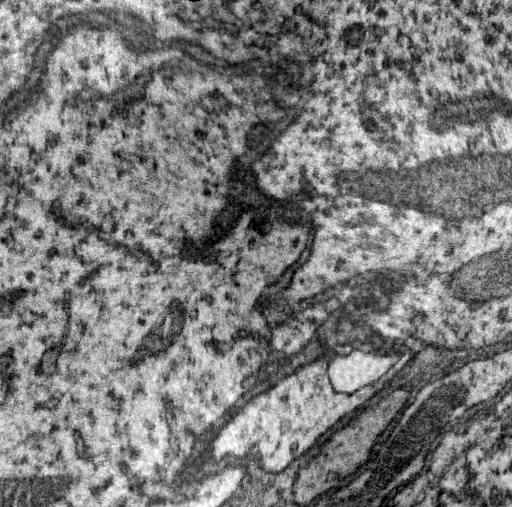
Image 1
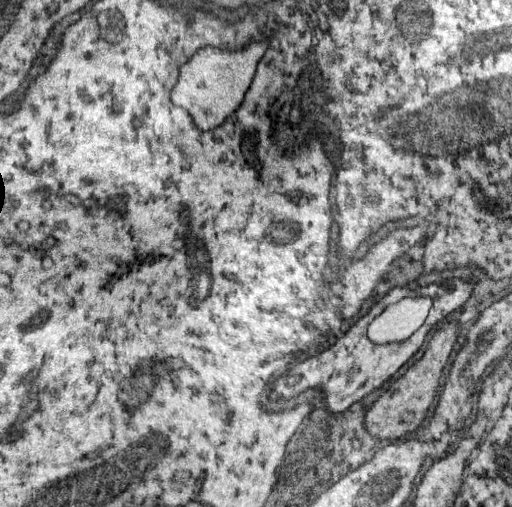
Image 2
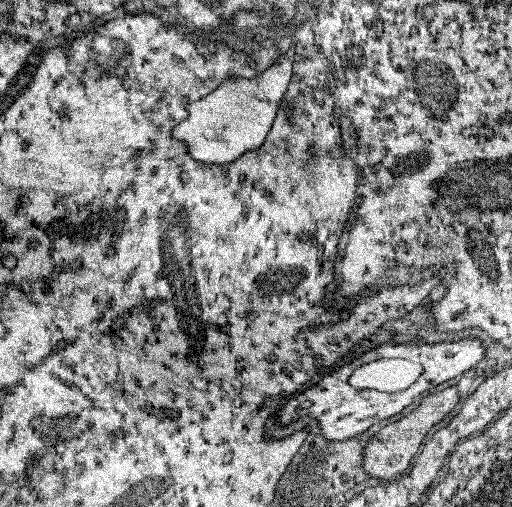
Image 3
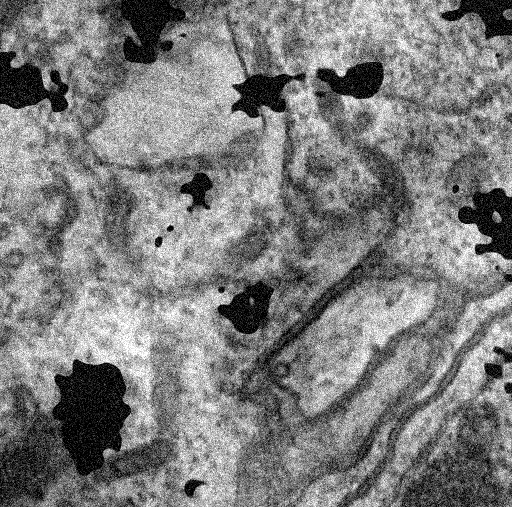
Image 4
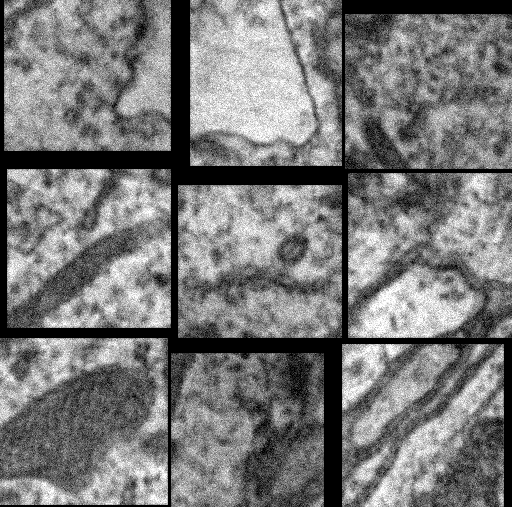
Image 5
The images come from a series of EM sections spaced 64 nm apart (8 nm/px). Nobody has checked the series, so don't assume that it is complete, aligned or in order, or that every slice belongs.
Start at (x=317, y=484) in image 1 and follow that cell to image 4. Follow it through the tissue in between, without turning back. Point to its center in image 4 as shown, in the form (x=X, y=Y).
(x=350, y=427)

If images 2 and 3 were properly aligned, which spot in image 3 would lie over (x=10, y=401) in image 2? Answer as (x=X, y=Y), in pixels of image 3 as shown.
(x=9, y=440)

